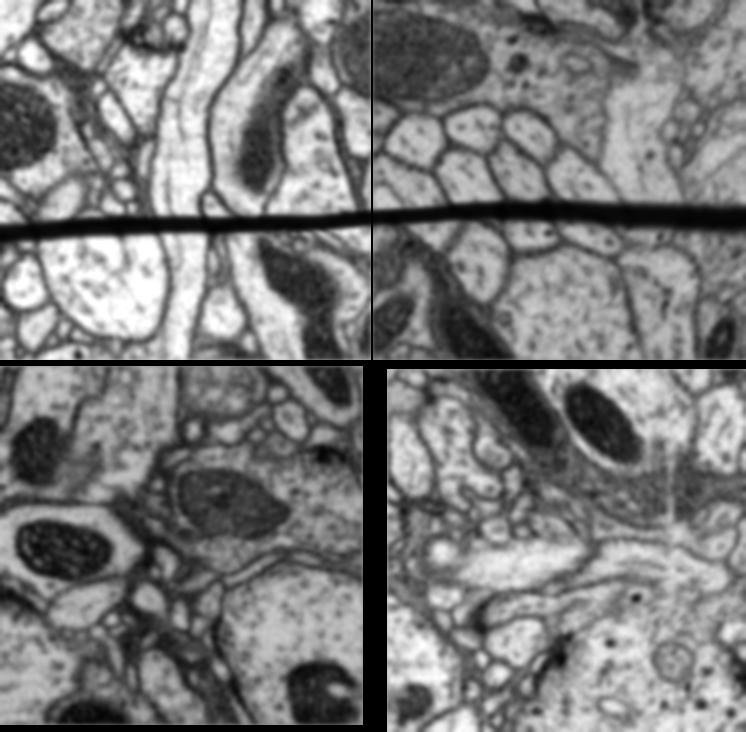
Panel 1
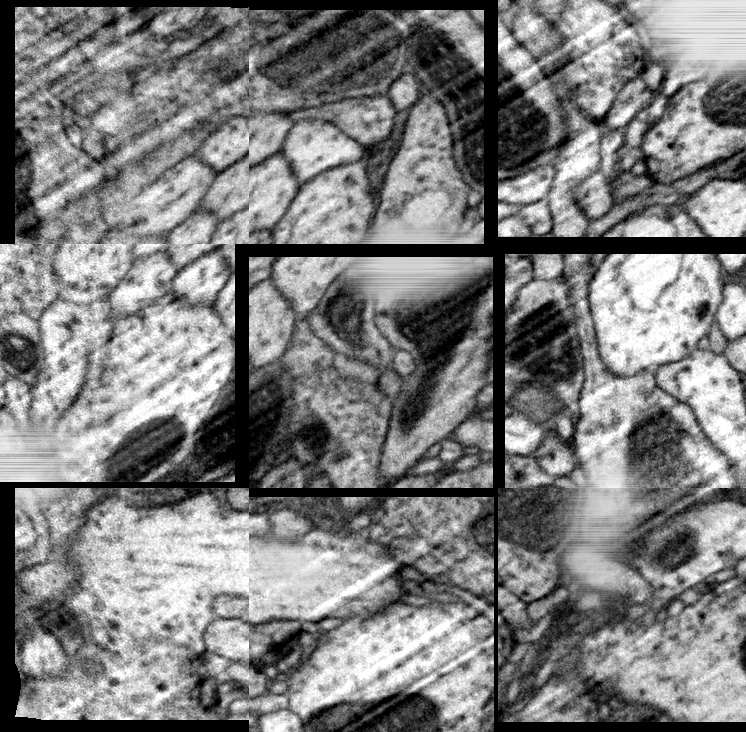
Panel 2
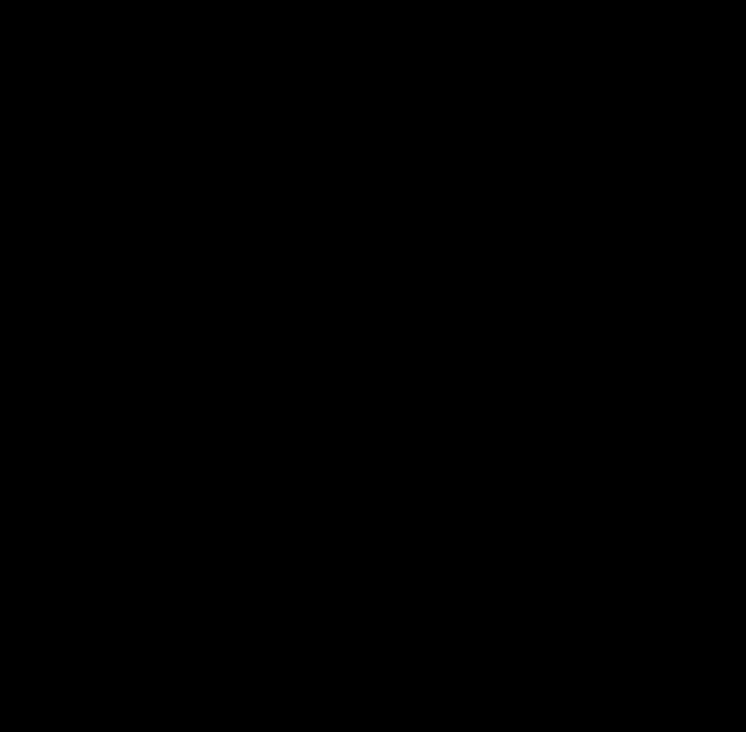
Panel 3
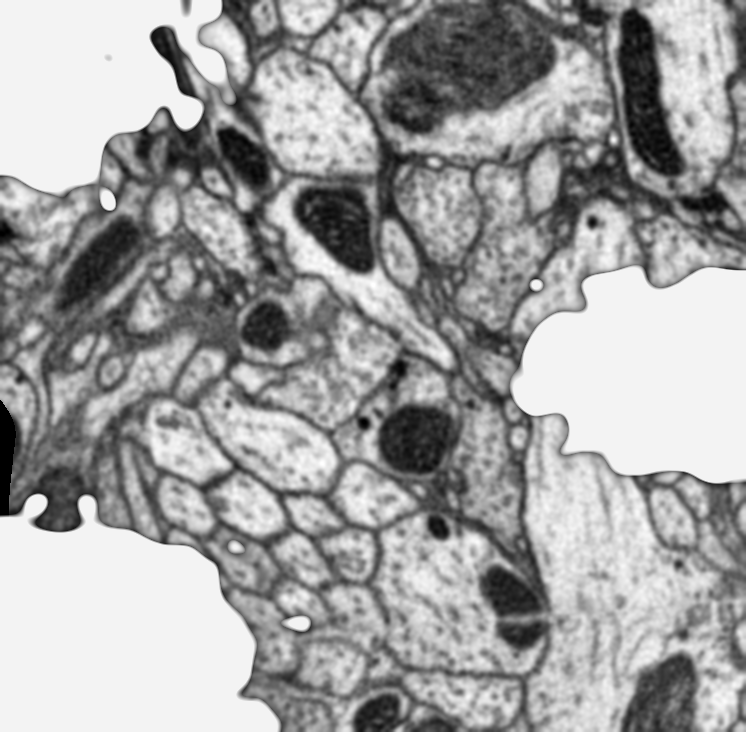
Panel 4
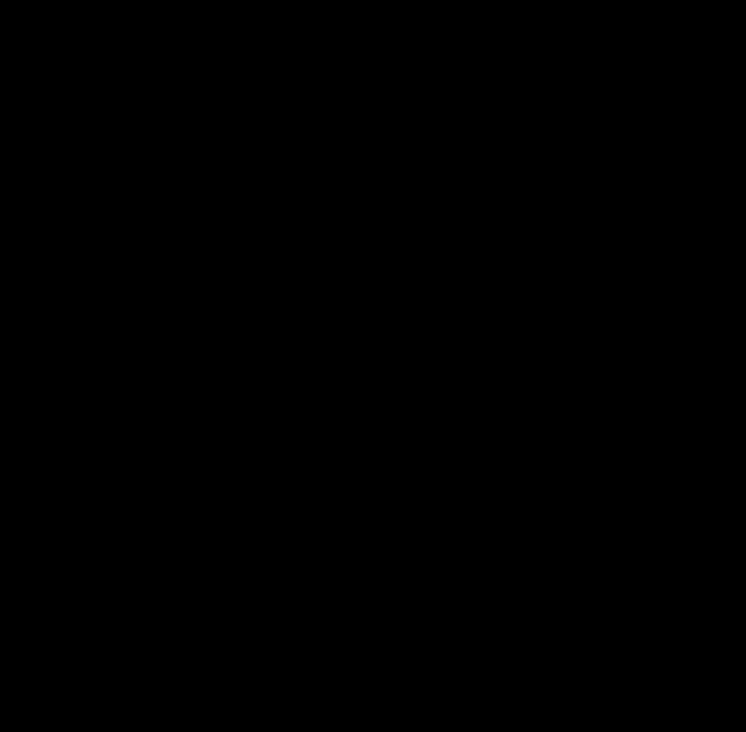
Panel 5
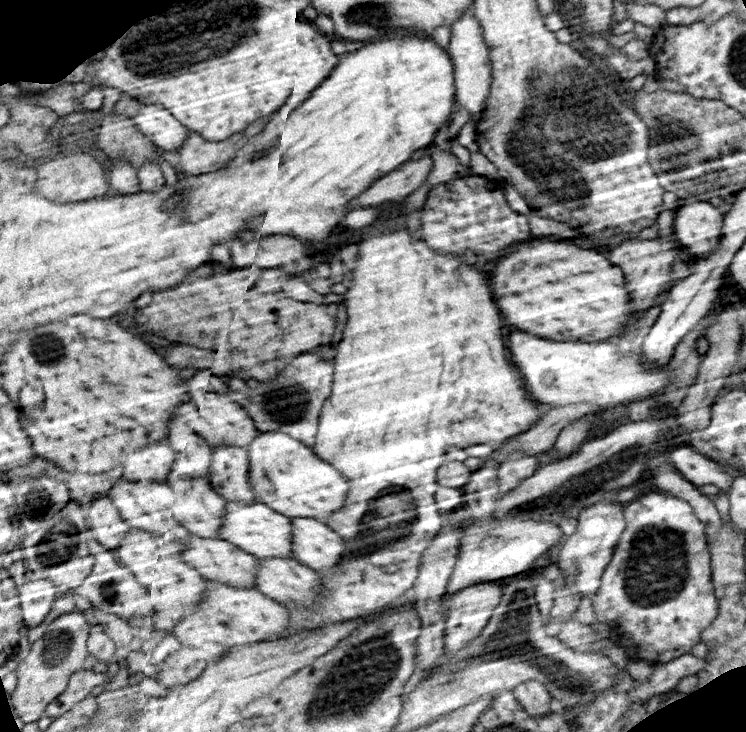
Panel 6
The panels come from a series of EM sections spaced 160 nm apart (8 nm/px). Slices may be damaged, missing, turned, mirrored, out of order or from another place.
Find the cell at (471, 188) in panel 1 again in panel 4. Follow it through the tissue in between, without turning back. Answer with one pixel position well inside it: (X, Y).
(240, 498)

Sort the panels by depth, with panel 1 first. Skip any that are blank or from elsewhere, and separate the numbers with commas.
1, 2, 4, 6

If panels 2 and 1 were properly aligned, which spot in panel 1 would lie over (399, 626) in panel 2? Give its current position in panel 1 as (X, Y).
(323, 598)

